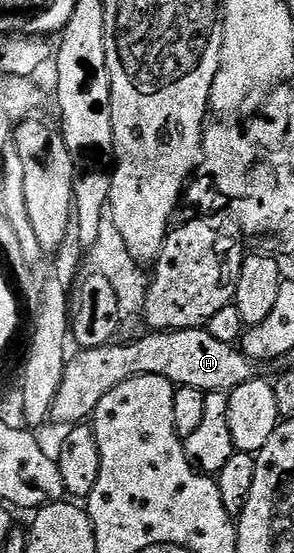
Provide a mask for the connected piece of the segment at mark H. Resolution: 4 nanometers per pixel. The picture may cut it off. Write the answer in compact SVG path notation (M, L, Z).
M208 329L148 332L135 343L96 346L81 350L65 364L63 380L53 401L53 422L81 424L92 419L95 408L107 392L139 376L163 376L174 387L199 388L206 394L234 390L255 376L255 364L232 342L215 340Z

